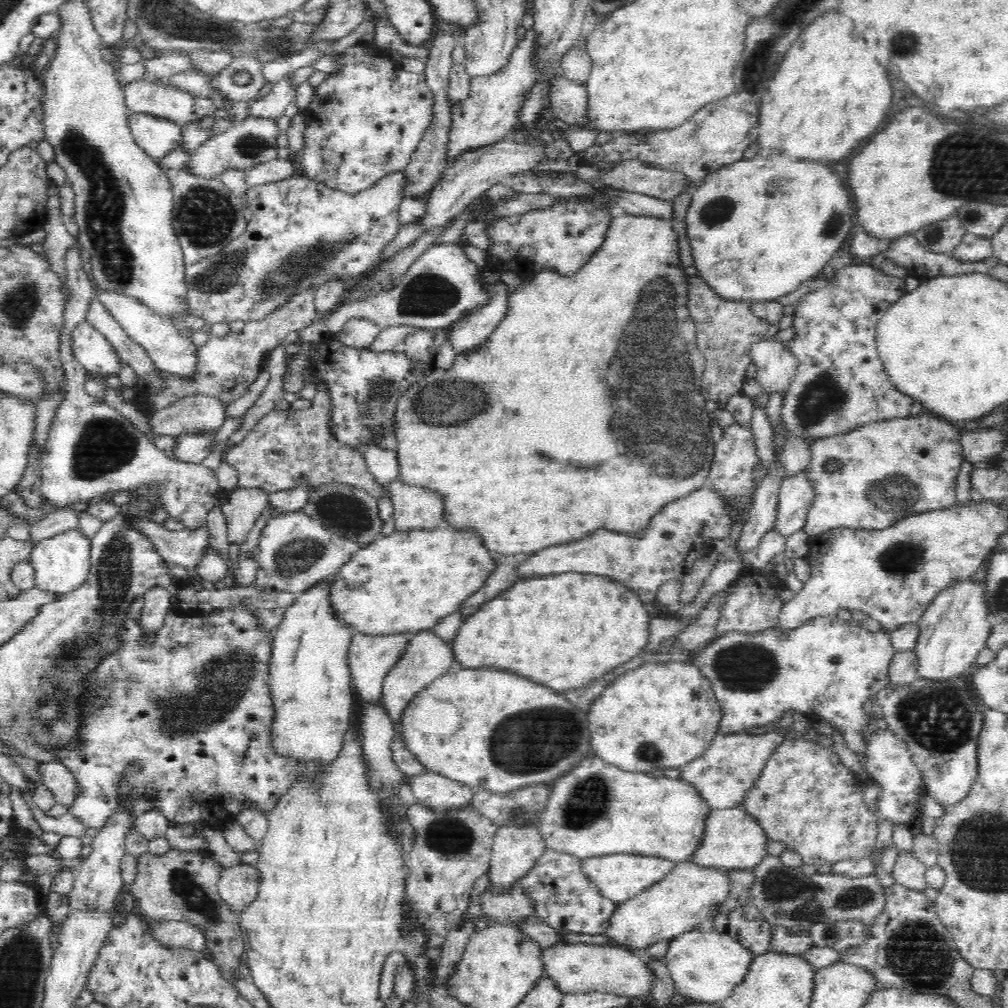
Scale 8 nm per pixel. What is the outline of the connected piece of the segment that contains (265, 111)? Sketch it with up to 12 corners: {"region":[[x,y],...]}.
{"region":[[290,74],[251,104],[251,116],[277,122],[296,103]]}

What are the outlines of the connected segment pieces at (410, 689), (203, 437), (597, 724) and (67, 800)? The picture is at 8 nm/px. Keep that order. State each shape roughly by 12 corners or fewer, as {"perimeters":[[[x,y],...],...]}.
{"perimeters":[[[431,630],[411,636],[383,678],[379,702],[396,737],[412,699],[444,671],[452,647]],[[182,431],[166,455],[202,464],[218,440],[212,431]],[[692,660],[618,676],[588,712],[592,753],[683,767],[723,714]],[[40,761],[40,782],[67,808],[78,792],[68,768]]]}

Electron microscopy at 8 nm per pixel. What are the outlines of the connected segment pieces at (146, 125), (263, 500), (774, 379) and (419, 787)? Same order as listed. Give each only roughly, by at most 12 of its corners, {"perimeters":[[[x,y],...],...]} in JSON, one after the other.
{"perimeters":[[[130,112],[135,143],[156,161],[178,148],[182,127]],[[255,488],[224,496],[225,544],[236,546],[267,504]],[[784,325],[751,344],[758,384],[784,394],[798,367]],[[432,771],[410,777],[415,798],[433,809],[470,806],[474,790]]]}

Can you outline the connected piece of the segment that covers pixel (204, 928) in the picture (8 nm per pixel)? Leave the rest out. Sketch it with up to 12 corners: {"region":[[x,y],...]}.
{"region":[[140,856],[139,915],[200,930],[230,983],[244,957],[238,913],[210,856]]}

